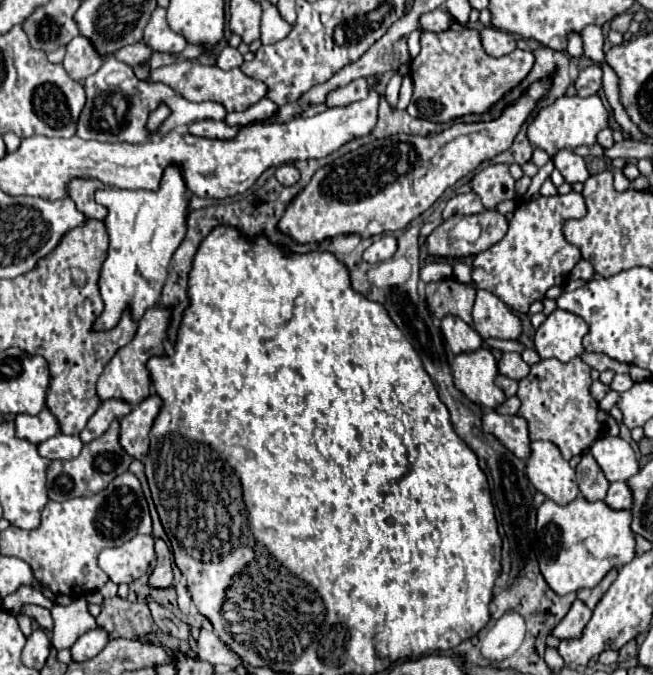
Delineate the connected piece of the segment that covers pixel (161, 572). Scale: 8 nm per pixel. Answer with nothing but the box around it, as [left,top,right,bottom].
[149,539,173,587]

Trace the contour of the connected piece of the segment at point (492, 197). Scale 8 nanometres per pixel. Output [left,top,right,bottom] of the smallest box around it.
[471,163,515,209]

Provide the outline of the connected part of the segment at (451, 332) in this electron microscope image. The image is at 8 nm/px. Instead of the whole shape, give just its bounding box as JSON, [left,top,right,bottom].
[441,315,483,355]

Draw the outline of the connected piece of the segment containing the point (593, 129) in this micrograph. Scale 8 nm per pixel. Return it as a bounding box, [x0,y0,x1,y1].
[527,95,609,157]

